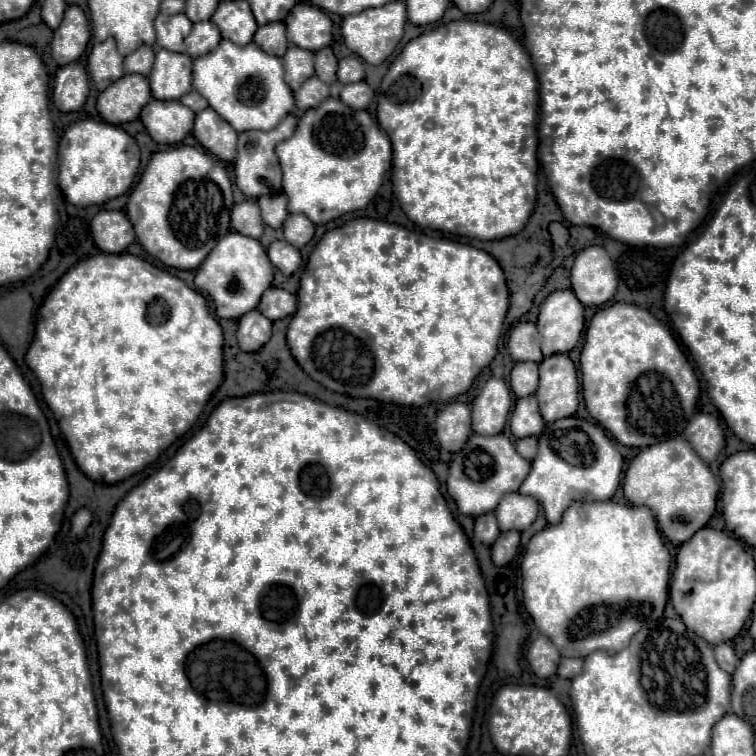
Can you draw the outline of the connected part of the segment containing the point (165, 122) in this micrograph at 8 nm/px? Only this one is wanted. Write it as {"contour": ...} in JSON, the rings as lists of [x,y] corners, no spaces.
{"contour":[[[151,100],[141,110],[141,122],[159,144],[177,144],[193,128],[195,114],[177,100]]]}

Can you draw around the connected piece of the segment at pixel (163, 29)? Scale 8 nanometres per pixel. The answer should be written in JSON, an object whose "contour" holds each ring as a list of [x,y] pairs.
{"contour":[[[159,14],[155,18],[155,32],[157,32],[157,46],[171,50],[171,52],[185,52],[185,36],[191,32],[191,20],[185,14]]]}

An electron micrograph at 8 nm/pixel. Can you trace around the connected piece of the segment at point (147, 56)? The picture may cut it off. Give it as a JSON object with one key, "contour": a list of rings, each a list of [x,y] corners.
{"contour":[[[143,44],[143,46],[139,46],[137,50],[133,50],[131,54],[125,56],[125,72],[149,76],[151,68],[153,68],[153,60],[155,60],[155,50],[151,46]]]}

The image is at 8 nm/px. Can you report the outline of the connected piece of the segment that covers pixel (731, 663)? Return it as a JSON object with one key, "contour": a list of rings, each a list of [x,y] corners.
{"contour":[[[717,644],[715,646],[715,660],[717,660],[719,668],[729,672],[729,674],[735,670],[735,664],[739,662],[733,648],[731,648],[731,644]]]}

